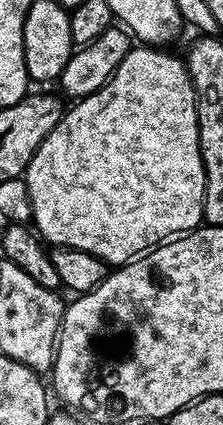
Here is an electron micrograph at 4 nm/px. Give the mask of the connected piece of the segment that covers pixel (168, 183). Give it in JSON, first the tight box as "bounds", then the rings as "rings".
{"bounds":[25,46,207,266],"rings":[[[159,46],[132,47],[131,52],[125,54],[125,58],[121,58],[121,66],[117,66],[117,70],[107,79],[106,84],[93,94],[76,99],[72,103],[75,105],[72,108],[70,105],[64,111],[57,126],[53,126],[53,130],[44,138],[31,161],[27,163],[25,179],[29,186],[29,198],[33,202],[31,218],[38,235],[48,245],[83,248],[101,257],[109,266],[122,266],[150,252],[152,248],[158,248],[160,244],[180,234],[186,234],[204,223],[203,195],[207,192],[207,179],[199,149],[199,111],[195,105],[195,87],[187,72],[186,63],[167,51],[171,50],[164,50]]]}

